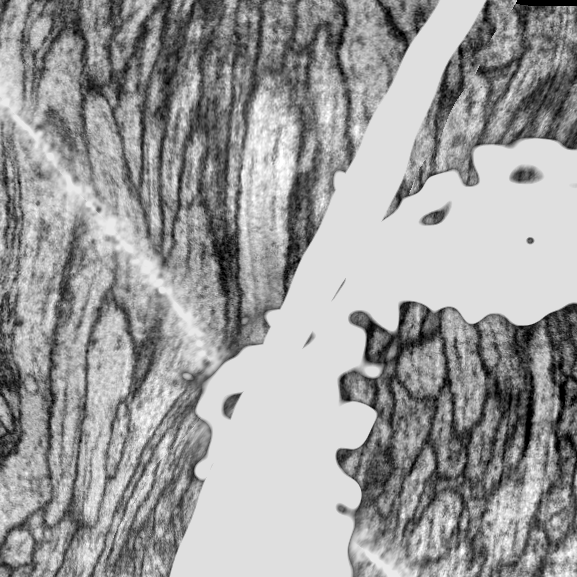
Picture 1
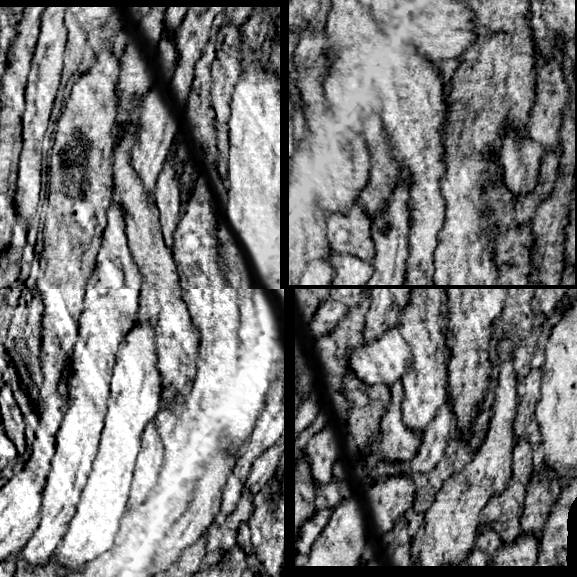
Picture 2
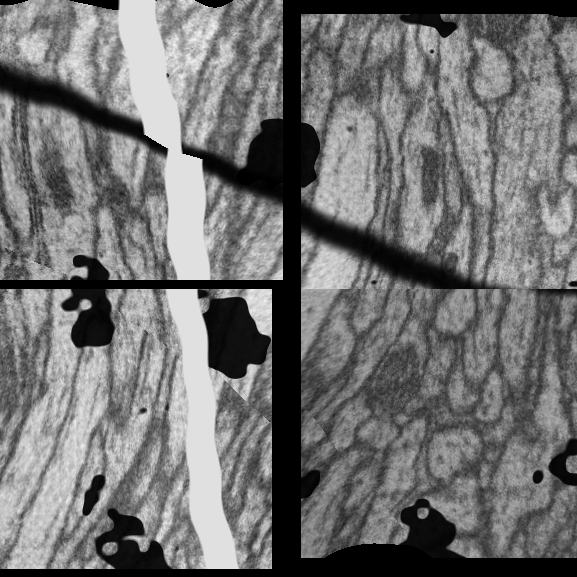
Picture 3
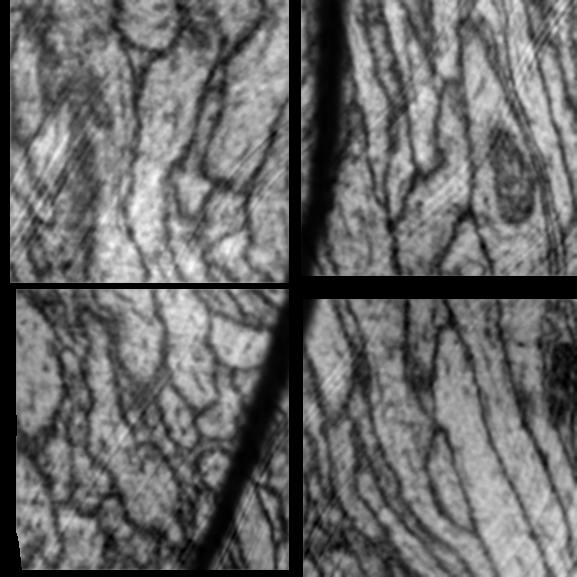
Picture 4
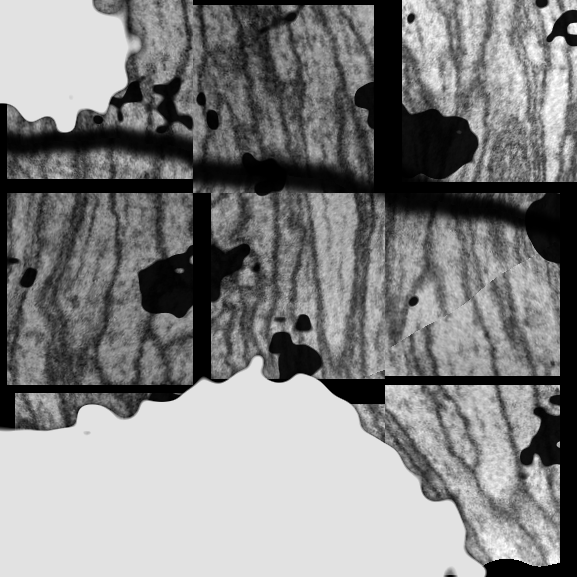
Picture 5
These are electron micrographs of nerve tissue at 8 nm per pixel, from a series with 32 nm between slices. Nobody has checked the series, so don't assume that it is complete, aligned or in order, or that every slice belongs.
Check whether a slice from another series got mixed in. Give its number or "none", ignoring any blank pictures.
none

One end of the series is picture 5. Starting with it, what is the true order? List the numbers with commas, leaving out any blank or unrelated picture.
5, 1, 4, 2, 3

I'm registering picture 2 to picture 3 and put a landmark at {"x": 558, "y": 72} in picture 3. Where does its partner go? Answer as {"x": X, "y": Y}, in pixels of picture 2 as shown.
{"x": 532, "y": 26}

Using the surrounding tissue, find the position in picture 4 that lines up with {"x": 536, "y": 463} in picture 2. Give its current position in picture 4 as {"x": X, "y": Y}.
{"x": 63, "y": 441}

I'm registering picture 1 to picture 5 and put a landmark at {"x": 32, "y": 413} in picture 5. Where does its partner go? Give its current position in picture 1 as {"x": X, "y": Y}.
{"x": 557, "y": 419}

